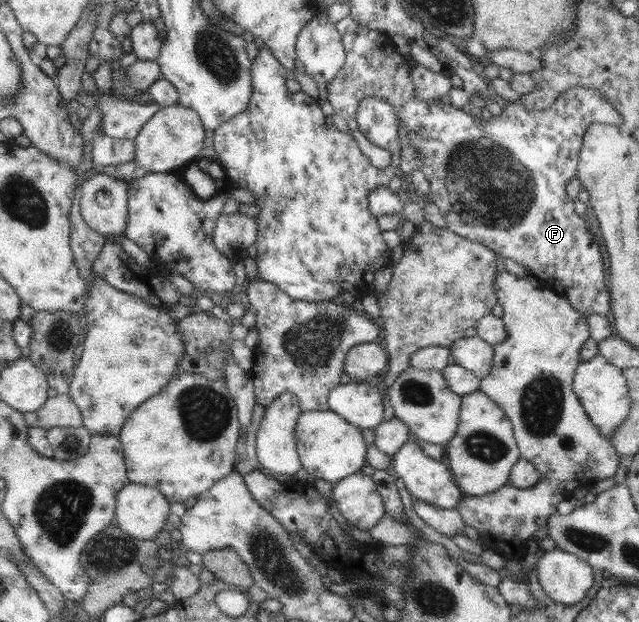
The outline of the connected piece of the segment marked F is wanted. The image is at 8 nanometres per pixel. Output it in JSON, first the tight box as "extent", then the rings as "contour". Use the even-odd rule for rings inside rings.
{"extent":[329,17,622,318],"contour":[[[345,17],[345,19],[336,23],[336,28],[339,30],[341,37],[343,38],[344,49],[347,51],[347,59],[345,60],[344,67],[340,69],[337,76],[333,79],[333,83],[329,83],[329,90],[331,90],[331,103],[333,103],[334,114],[341,116],[347,125],[349,126],[349,133],[353,135],[356,142],[359,144],[360,149],[365,153],[365,156],[369,157],[370,162],[373,166],[379,169],[383,169],[390,165],[391,155],[389,150],[379,149],[373,143],[367,141],[365,135],[361,133],[360,126],[357,122],[357,113],[360,108],[360,102],[367,97],[377,97],[384,100],[386,103],[391,105],[393,112],[398,118],[398,139],[400,142],[400,156],[401,162],[399,166],[400,174],[406,179],[415,171],[421,171],[426,178],[426,181],[430,185],[430,191],[426,198],[431,199],[435,205],[441,210],[443,217],[447,223],[446,228],[451,230],[457,236],[463,237],[464,239],[479,243],[493,252],[500,255],[501,259],[511,259],[519,265],[528,268],[531,271],[531,275],[538,280],[543,281],[547,287],[553,287],[551,291],[561,294],[565,299],[569,300],[573,309],[581,313],[595,313],[595,315],[601,315],[601,317],[609,318],[612,313],[611,309],[611,296],[609,295],[609,288],[605,285],[605,265],[603,265],[603,255],[601,254],[601,243],[595,235],[589,233],[587,229],[587,223],[583,216],[575,213],[574,201],[569,198],[565,187],[571,178],[575,177],[578,173],[578,162],[579,153],[583,146],[584,136],[595,123],[599,122],[604,125],[617,126],[622,125],[622,116],[619,111],[613,108],[613,105],[606,99],[605,94],[601,90],[593,88],[585,88],[583,86],[575,86],[569,88],[567,91],[563,92],[561,96],[549,107],[548,109],[541,111],[533,111],[526,109],[519,102],[504,102],[504,107],[502,108],[502,113],[493,116],[490,121],[483,122],[481,118],[471,117],[467,113],[464,113],[461,109],[456,109],[451,105],[442,104],[438,102],[437,104],[425,104],[417,96],[417,91],[415,91],[415,85],[413,85],[413,79],[411,79],[412,73],[411,68],[413,68],[413,62],[409,57],[405,57],[402,53],[396,50],[391,37],[384,32],[378,32],[375,29],[369,29],[364,25],[359,25],[357,21],[353,21],[352,17]],[[409,130],[415,130],[420,134],[420,137],[414,142],[409,141],[407,138],[407,132]]]}

